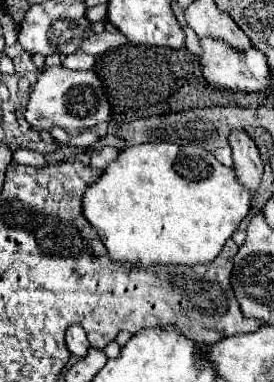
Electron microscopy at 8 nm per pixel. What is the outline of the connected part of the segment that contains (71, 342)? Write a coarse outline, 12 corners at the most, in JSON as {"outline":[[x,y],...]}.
{"outline":[[81,325],[67,329],[67,349],[85,357],[89,339]]}

